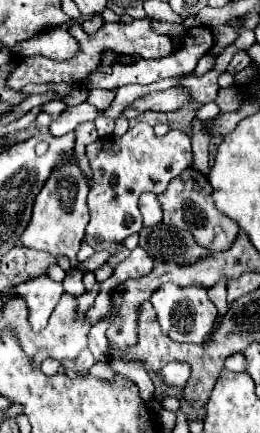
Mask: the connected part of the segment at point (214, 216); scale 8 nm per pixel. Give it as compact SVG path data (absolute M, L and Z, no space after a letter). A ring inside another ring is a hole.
M185 169L185 173L181 173L181 177L175 177L165 189L165 193L159 195L159 201L163 207L163 221L167 225L189 231L201 247L209 249L211 253L217 253L217 251L227 251L233 245L239 233L239 225L215 207L211 193L213 189L203 173L195 169Z

